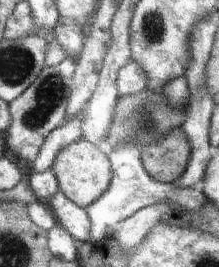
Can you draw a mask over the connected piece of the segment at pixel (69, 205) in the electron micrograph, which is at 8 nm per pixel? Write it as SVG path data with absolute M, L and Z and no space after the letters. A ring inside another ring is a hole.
M60 191L46 204L54 214L57 224L65 228L77 244L87 243L90 240L92 224L87 210L68 200Z

